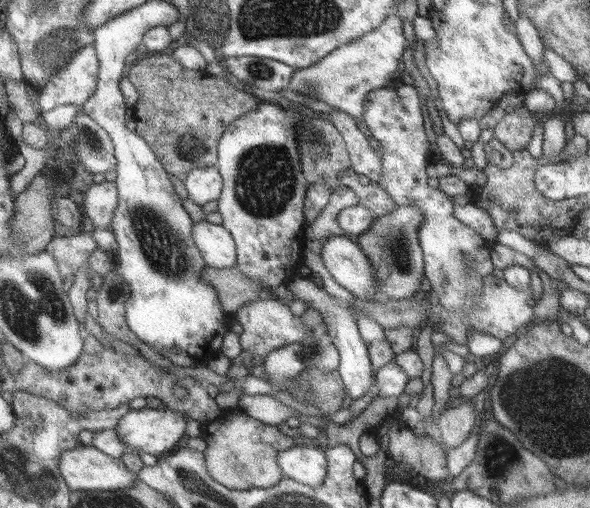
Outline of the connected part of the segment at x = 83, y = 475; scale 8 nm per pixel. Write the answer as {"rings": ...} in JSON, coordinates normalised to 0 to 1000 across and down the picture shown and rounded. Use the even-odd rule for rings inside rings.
{"rings":[[[134,876],[107,890],[98,917],[120,967],[212,963],[234,941],[205,902],[185,900],[161,878]]]}

